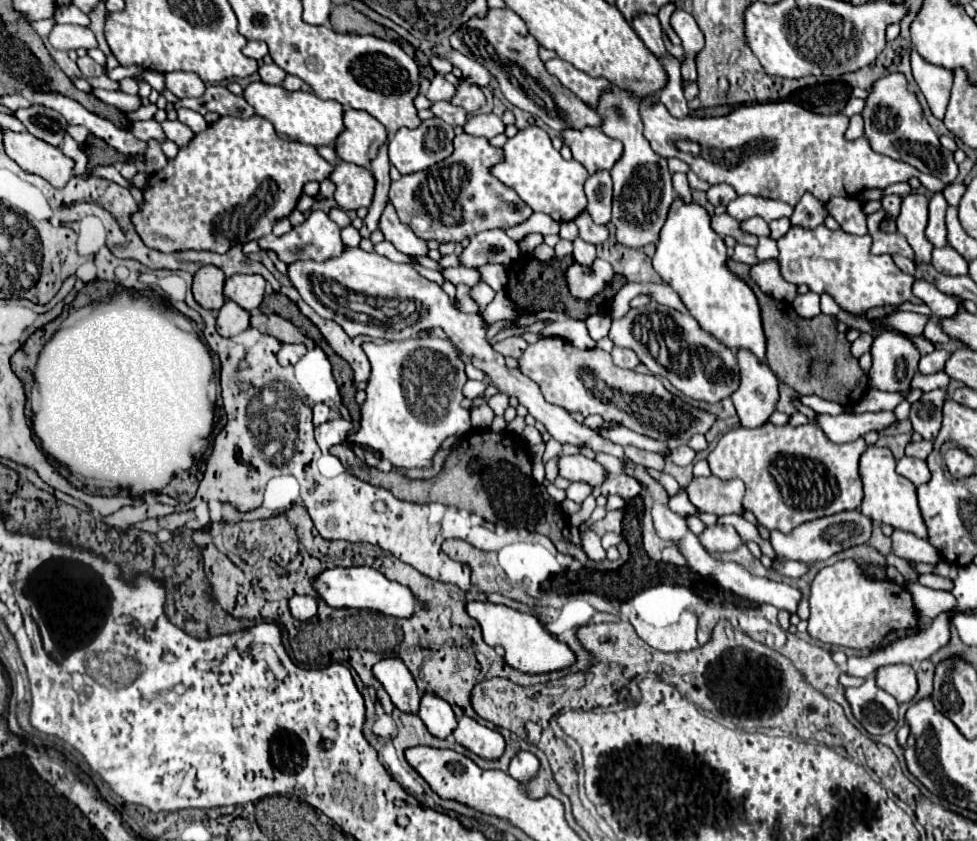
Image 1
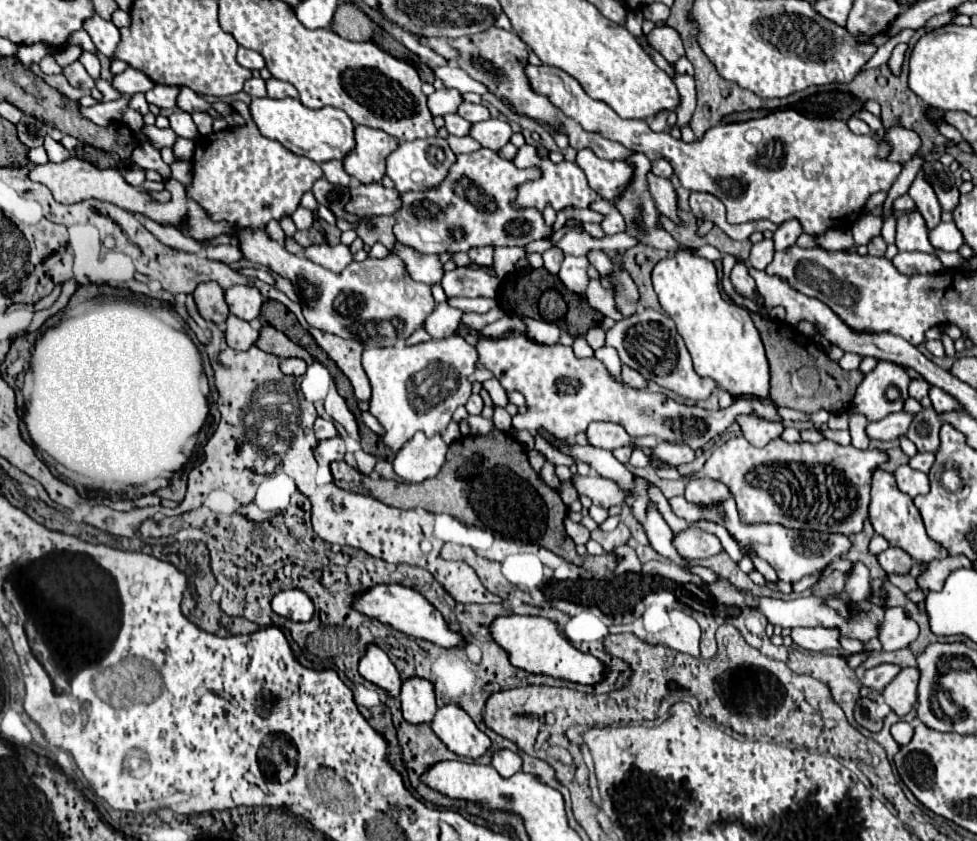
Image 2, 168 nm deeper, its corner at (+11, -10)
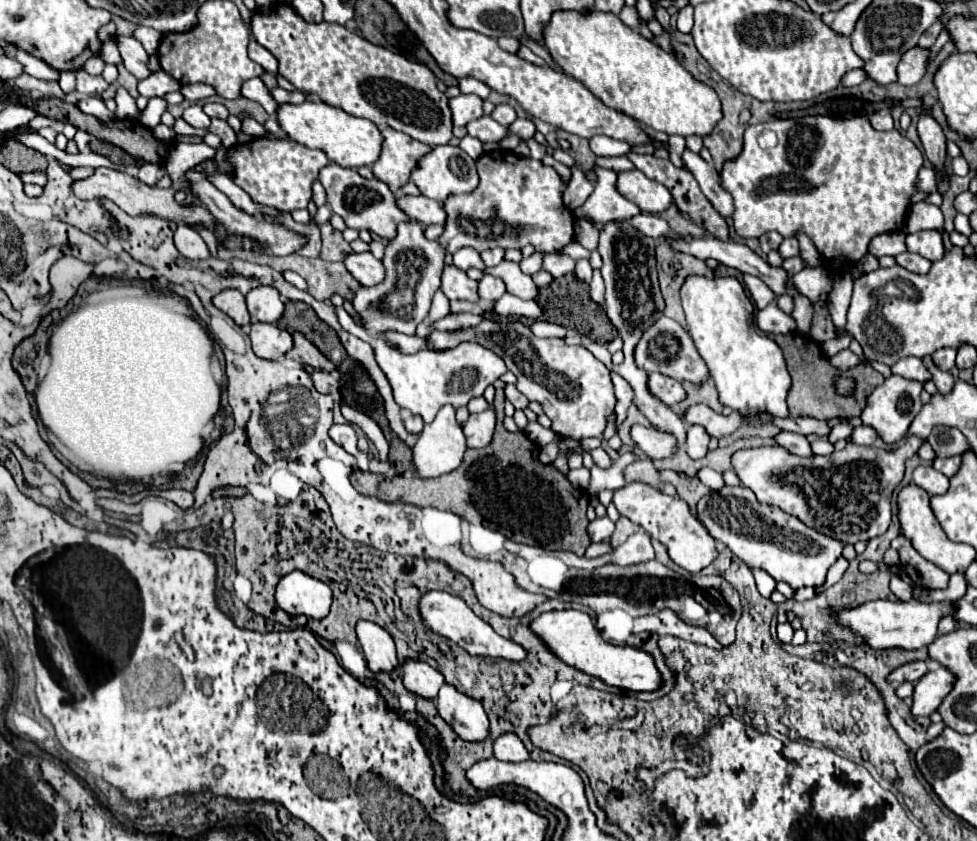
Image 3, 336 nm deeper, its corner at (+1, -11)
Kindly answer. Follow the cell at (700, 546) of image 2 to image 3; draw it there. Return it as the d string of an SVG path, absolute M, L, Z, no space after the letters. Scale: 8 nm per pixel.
M629 483L623 489L615 491L613 503L621 515L629 517L633 523L641 525L655 541L663 543L669 551L671 561L679 567L691 573L699 573L717 557L715 539L709 535L703 523L689 511L689 505L683 499L665 495L659 489L645 483Z

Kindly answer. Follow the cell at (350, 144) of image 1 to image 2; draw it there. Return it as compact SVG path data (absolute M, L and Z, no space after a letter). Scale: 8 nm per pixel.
M355 126L355 146L343 158L343 168L361 184L379 182L385 174L385 158L395 148L397 140L383 130Z

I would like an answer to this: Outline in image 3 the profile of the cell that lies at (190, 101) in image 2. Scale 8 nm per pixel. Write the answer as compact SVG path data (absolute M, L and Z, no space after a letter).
M207 103L207 105L203 105L203 109L209 117L217 117L217 119L227 119L229 117L227 107L221 105L221 103Z

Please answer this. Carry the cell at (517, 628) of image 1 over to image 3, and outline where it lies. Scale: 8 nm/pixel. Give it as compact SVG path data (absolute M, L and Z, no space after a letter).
M563 609L543 613L531 623L531 629L561 661L565 661L571 667L577 667L583 673L599 677L607 685L615 685L627 691L655 691L661 687L661 673L651 653L637 647L619 647L607 643L601 637L601 631L595 627L595 621L583 611Z

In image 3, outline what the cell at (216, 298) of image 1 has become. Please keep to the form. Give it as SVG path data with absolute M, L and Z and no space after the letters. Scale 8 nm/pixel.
M225 289L219 295L213 297L213 305L221 309L225 315L229 315L239 327L245 327L251 323L245 295L241 295L237 289Z

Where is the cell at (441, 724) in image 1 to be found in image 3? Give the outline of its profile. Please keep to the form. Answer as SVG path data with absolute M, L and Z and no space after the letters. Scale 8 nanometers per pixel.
M407 659L403 663L403 685L411 693L419 697L435 699L443 683L445 683L443 675L437 669L433 669L429 663L419 659Z

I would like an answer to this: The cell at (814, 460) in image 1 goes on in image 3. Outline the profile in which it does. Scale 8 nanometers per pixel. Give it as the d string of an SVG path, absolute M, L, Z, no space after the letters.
M909 435L897 451L847 443L843 451L827 457L797 457L783 447L743 449L733 455L733 469L761 503L777 505L815 531L847 545L869 541L887 531L891 523L891 495L903 479L905 461L923 443L925 439L915 435Z

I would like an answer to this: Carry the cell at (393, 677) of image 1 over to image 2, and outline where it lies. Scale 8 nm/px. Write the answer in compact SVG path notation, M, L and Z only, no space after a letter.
M377 646L367 648L365 656L359 662L359 674L365 680L369 680L371 684L385 690L391 698L399 698L403 680L401 680L397 668L393 666L393 662L389 660L389 656L381 648L377 648Z

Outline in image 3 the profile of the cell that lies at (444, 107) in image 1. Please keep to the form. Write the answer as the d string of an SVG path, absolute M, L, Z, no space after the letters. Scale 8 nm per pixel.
M481 117L477 121L471 121L467 125L467 131L469 131L471 137L477 137L483 143L499 143L499 141L503 141L509 135L507 127L499 125L491 117Z

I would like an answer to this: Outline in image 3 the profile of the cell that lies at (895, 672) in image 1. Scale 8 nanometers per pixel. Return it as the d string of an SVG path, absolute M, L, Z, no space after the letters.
M939 667L929 671L923 679L915 683L913 693L913 715L933 715L939 709L939 703L951 693L951 687L955 685L955 675L947 671L947 667Z

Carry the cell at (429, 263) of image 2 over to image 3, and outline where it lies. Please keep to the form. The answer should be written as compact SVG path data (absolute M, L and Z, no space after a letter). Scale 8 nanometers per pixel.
M445 265L441 281L443 281L441 289L449 299L465 299L465 301L471 301L471 303L479 301L477 281L469 279L465 275L465 271L461 271L453 265Z

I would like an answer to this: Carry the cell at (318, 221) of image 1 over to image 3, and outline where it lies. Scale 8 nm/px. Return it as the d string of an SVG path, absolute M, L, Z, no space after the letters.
M349 253L345 257L349 273L365 287L379 285L385 279L385 267L381 259L375 259L371 253Z

